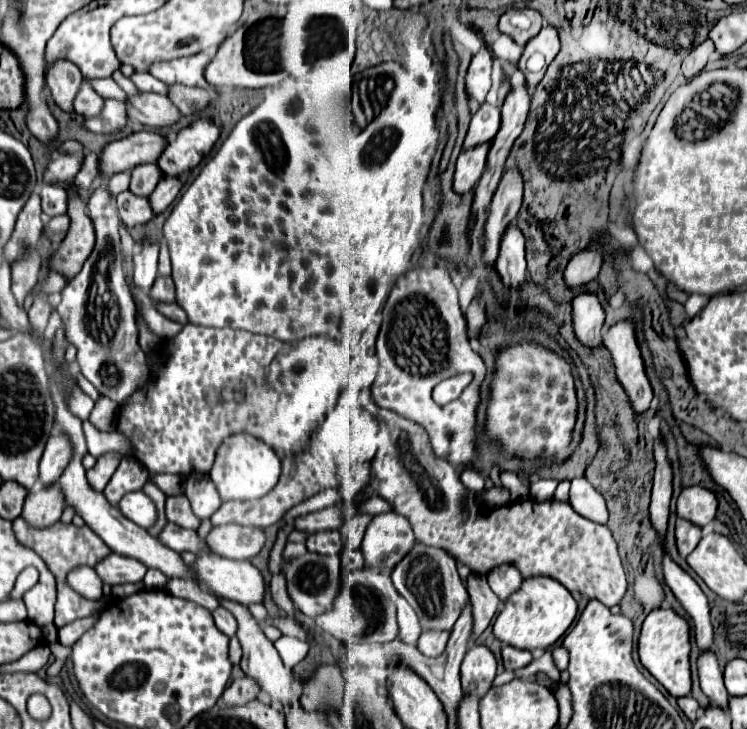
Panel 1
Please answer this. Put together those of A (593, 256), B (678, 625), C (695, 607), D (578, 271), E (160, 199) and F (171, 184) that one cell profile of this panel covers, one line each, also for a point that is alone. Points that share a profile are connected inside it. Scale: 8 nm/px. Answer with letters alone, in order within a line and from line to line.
A D
B
C
E F

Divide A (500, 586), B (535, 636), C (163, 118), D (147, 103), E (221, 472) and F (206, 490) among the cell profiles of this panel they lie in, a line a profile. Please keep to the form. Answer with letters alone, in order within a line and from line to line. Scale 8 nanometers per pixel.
A
B
C D
E
F

